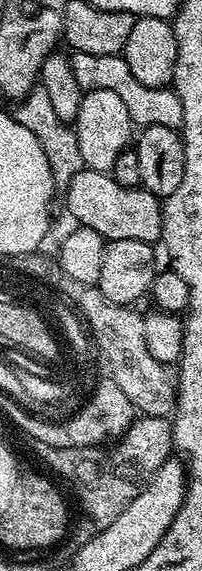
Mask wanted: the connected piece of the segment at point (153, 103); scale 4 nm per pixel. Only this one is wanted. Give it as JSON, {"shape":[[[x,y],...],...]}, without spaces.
{"shape":[[[74,53],[70,57],[72,75],[76,75],[76,83],[84,91],[112,91],[128,107],[128,115],[133,119],[135,126],[145,127],[172,127],[181,130],[184,119],[184,107],[180,107],[180,99],[173,88],[144,87],[132,70],[128,67],[125,57],[121,55],[88,55],[87,53]]]}

